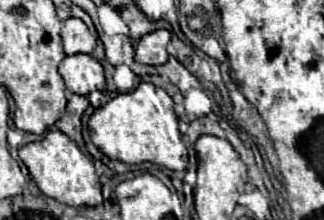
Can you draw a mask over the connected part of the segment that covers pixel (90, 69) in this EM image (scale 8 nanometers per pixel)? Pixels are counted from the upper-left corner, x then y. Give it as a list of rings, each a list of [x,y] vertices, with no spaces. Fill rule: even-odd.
[[[73,54],[63,58],[59,74],[63,76],[67,90],[73,94],[87,96],[93,90],[105,90],[103,66],[89,54]]]

